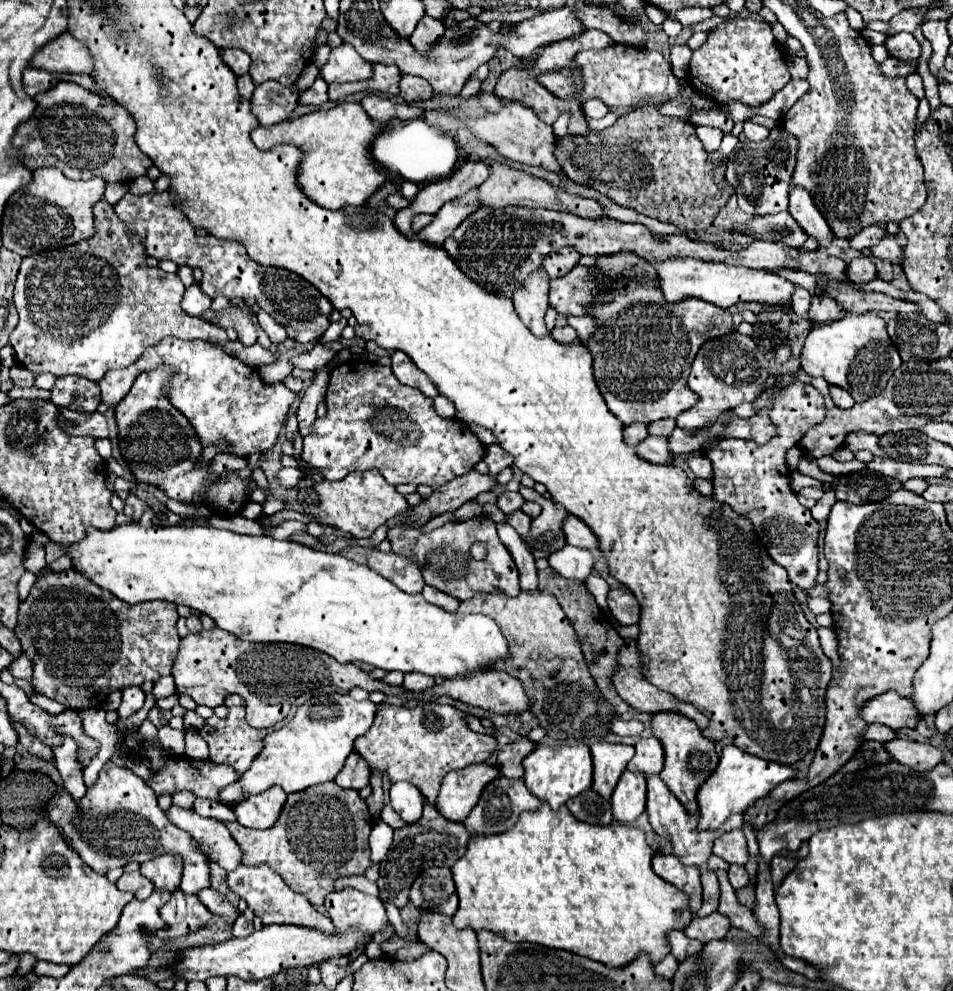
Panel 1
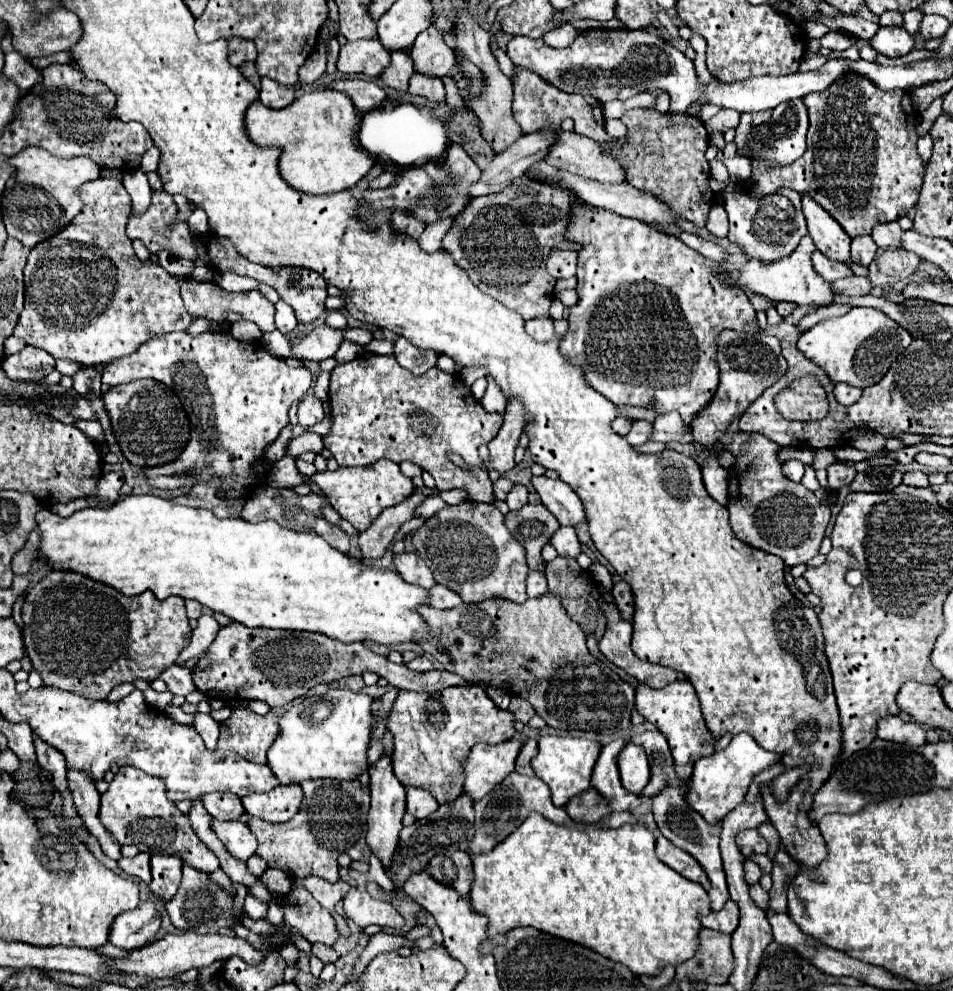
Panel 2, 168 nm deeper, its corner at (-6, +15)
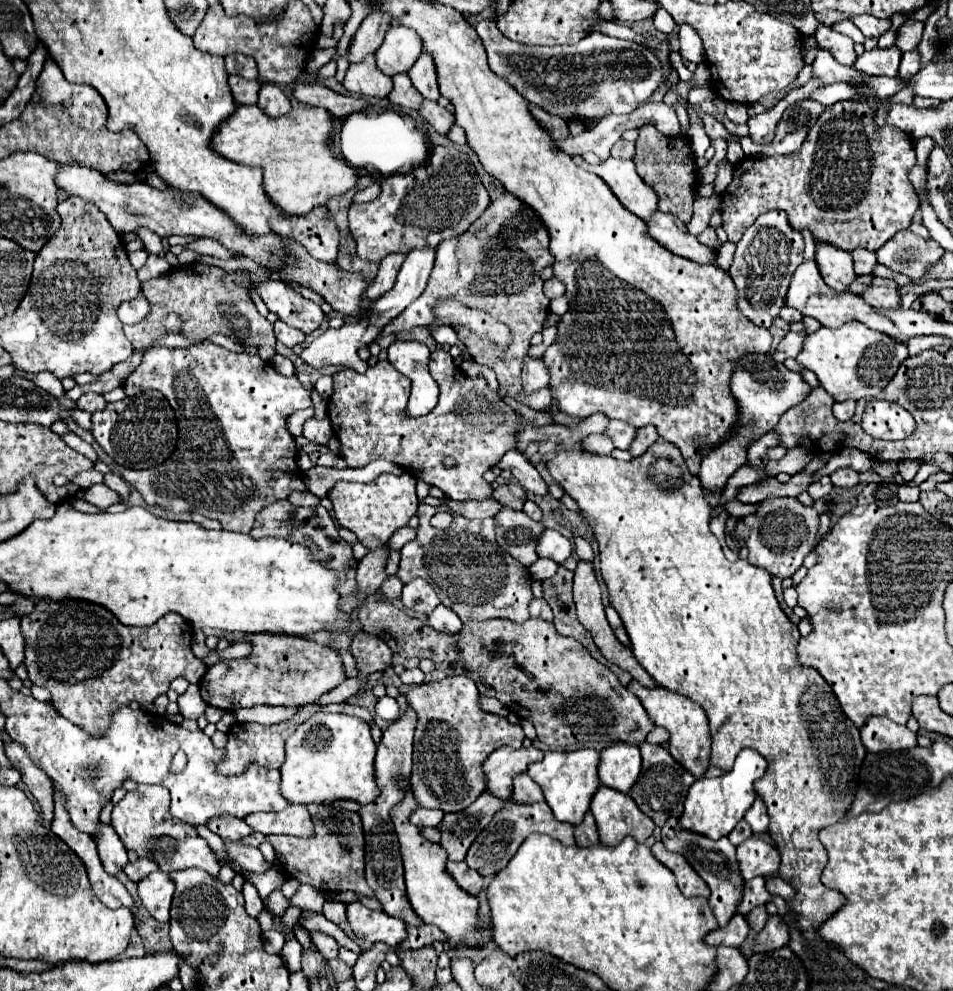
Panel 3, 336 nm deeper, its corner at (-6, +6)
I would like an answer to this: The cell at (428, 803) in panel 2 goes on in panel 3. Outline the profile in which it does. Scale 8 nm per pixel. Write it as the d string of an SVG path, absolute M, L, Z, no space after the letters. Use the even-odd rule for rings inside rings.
M417 808L415 814L411 816L411 822L415 826L439 826L439 822L443 820L443 812L441 810L427 810L427 808Z

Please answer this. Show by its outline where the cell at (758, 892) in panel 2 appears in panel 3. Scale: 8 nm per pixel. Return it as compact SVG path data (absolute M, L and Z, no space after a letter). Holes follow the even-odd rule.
M759 906L759 908L751 910L751 914L747 914L747 922L749 922L755 930L761 930L761 928L765 926L767 918L769 918L769 914L767 914L765 906Z

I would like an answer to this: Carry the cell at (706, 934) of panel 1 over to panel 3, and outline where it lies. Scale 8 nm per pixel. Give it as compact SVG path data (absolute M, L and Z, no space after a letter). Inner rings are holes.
M735 914L731 918L731 922L725 928L717 928L715 932L711 932L705 942L709 946L733 946L739 948L749 936L749 924L745 920L745 916Z

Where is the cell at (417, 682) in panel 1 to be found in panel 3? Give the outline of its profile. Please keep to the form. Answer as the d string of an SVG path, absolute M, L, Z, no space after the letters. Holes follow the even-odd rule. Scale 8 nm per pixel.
M415 668L415 670L405 670L405 672L399 676L399 680L401 680L403 684L413 686L413 684L421 684L421 682L425 680L425 674L423 674L419 668Z

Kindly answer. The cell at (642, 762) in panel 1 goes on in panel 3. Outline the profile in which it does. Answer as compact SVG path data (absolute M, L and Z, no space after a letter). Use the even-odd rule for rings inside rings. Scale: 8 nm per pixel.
M639 744L641 756L643 756L643 766L637 782L629 790L629 796L635 800L639 810L649 816L655 826L663 826L669 818L679 818L683 814L683 802L687 796L689 786L695 782L695 776L689 774L671 754L665 746L653 746L653 744Z

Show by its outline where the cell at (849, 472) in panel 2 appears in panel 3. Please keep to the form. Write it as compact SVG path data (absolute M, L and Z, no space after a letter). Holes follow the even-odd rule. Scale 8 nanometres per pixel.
M839 468L831 474L831 480L833 480L833 486L839 486L839 488L853 488L857 486L859 482L859 474L853 470L853 468Z

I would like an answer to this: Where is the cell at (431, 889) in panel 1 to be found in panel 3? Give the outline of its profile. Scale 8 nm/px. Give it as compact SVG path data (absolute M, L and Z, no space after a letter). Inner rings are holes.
M447 862L447 872L469 894L477 896L483 890L483 876L479 872L475 872L475 870L471 870L465 862Z

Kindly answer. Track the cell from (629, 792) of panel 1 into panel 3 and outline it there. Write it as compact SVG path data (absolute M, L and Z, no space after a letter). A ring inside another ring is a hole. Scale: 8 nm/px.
M615 742L599 754L599 778L603 786L615 788L623 794L631 790L641 770L641 754L637 746Z

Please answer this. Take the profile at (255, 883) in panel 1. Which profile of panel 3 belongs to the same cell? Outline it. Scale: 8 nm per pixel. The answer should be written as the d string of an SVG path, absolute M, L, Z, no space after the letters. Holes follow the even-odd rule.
M311 932L311 940L327 960L333 960L333 958L339 956L339 946L331 936L325 936L325 934L319 934L319 932Z

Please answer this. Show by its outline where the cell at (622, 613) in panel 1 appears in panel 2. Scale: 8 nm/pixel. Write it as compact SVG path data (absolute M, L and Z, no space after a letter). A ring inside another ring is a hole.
M619 581L613 585L613 599L615 599L615 605L621 609L621 615L625 621L631 621L633 619L633 613L635 613L635 607L633 607L633 593L631 593L631 587L627 581Z

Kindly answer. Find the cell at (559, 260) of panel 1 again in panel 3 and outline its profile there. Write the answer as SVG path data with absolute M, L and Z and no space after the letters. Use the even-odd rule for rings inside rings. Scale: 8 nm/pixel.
M551 278L551 280L545 282L545 296L549 300L555 300L555 298L559 298L563 294L565 294L565 286L557 278Z

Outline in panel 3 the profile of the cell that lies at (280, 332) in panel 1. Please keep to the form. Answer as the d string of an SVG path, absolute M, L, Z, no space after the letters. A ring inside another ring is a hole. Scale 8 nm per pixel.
M275 322L275 338L277 340L281 340L287 348L295 348L297 344L303 344L303 340L305 340L305 334L301 332L301 330L297 330L297 328L291 328L291 326L287 326L285 322Z

